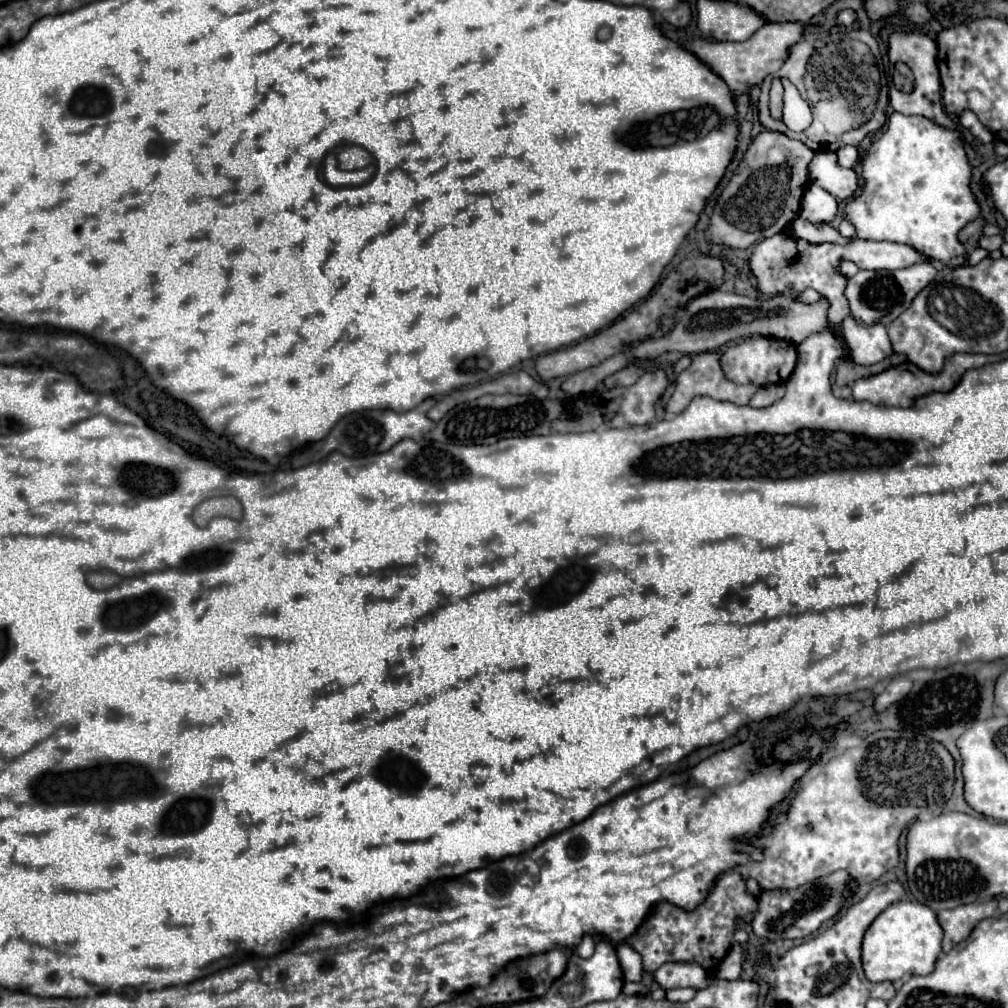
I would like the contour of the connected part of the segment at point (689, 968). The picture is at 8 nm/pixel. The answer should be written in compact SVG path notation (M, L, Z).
M664 963L656 971L656 981L660 983L662 989L674 987L704 989L714 981L714 977L710 977L698 963Z

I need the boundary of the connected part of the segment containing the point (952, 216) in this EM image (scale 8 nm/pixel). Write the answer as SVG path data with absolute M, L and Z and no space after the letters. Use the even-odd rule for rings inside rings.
M894 113L888 119L886 131L868 149L862 161L862 191L848 199L844 207L844 219L856 227L860 239L892 241L910 245L912 249L948 263L956 255L964 255L966 247L958 241L958 231L980 215L980 205L970 191L970 165L962 147L960 131L948 131L926 117Z

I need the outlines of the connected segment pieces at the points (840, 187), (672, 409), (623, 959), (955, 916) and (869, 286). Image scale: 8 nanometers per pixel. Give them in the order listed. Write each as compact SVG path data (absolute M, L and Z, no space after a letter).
M814 153L808 165L810 181L836 199L848 199L858 189L858 177L852 169L844 169L836 163L836 153Z
M700 353L692 359L692 365L688 369L684 369L680 373L680 377L676 377L674 391L672 391L674 395L670 395L670 399L664 403L664 409L666 409L666 413L678 415L698 395L706 395L706 397L712 397L712 399L718 399L718 401L730 401L730 403L736 403L736 405L748 405L750 397L756 391L758 391L756 385L736 385L736 383L726 379L724 371L722 371L722 365L720 365L720 353Z
M618 943L616 951L618 951L622 971L624 971L624 979L626 981L640 981L642 979L640 955L636 955L636 951L632 951L632 947L628 947L628 943Z
M992 899L992 903L968 903L968 907L938 911L938 923L944 929L942 951L948 953L956 943L968 939L976 923L980 923L982 919L994 917L996 911L998 911L996 899Z
M916 263L912 267L904 267L896 271L858 271L858 275L848 279L848 287L844 293L850 301L850 311L854 319L866 325L878 321L888 325L910 307L918 291L922 291L934 277L936 277L936 269L930 263Z

